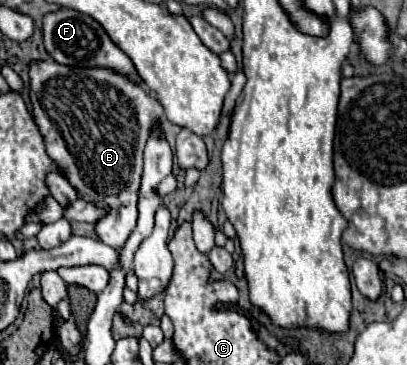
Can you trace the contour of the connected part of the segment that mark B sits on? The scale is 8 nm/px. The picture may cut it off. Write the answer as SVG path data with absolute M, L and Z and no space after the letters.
M31 61L29 99L33 105L33 119L45 139L47 155L75 187L79 199L89 201L105 211L105 215L95 223L95 233L99 239L113 249L121 249L137 223L137 193L143 173L143 151L149 139L149 127L159 123L163 115L161 103L147 95L145 89L133 83L127 75L103 67L73 69L57 61Z

